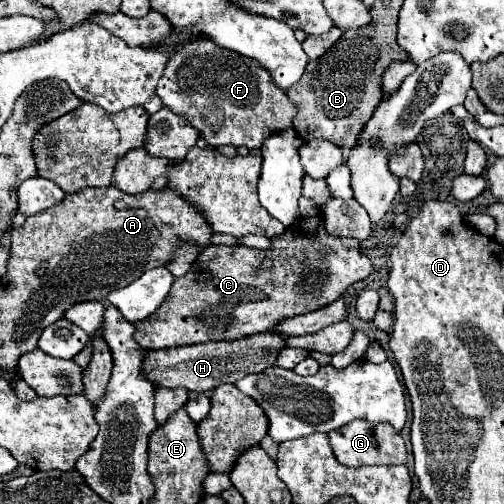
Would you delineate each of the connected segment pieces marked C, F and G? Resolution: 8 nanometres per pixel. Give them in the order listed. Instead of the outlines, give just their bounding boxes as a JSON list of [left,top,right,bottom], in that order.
[[135,215,371,349],[157,37,297,149],[327,419,407,467]]

